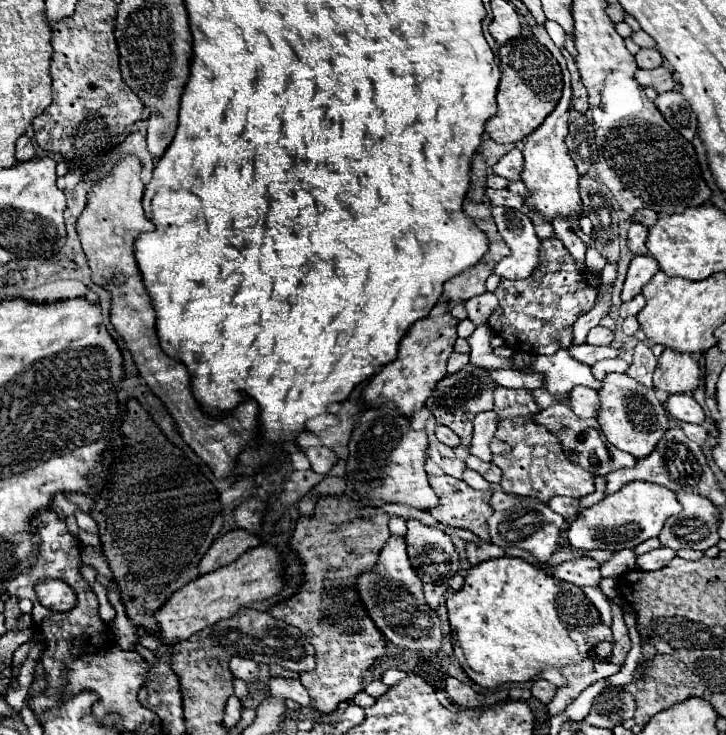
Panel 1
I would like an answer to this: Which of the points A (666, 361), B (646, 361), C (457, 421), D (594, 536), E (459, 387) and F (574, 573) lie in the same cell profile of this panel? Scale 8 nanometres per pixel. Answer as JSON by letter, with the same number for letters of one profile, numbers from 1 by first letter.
{"A":1,"B":2,"C":3,"D":4,"E":3,"F":5}

